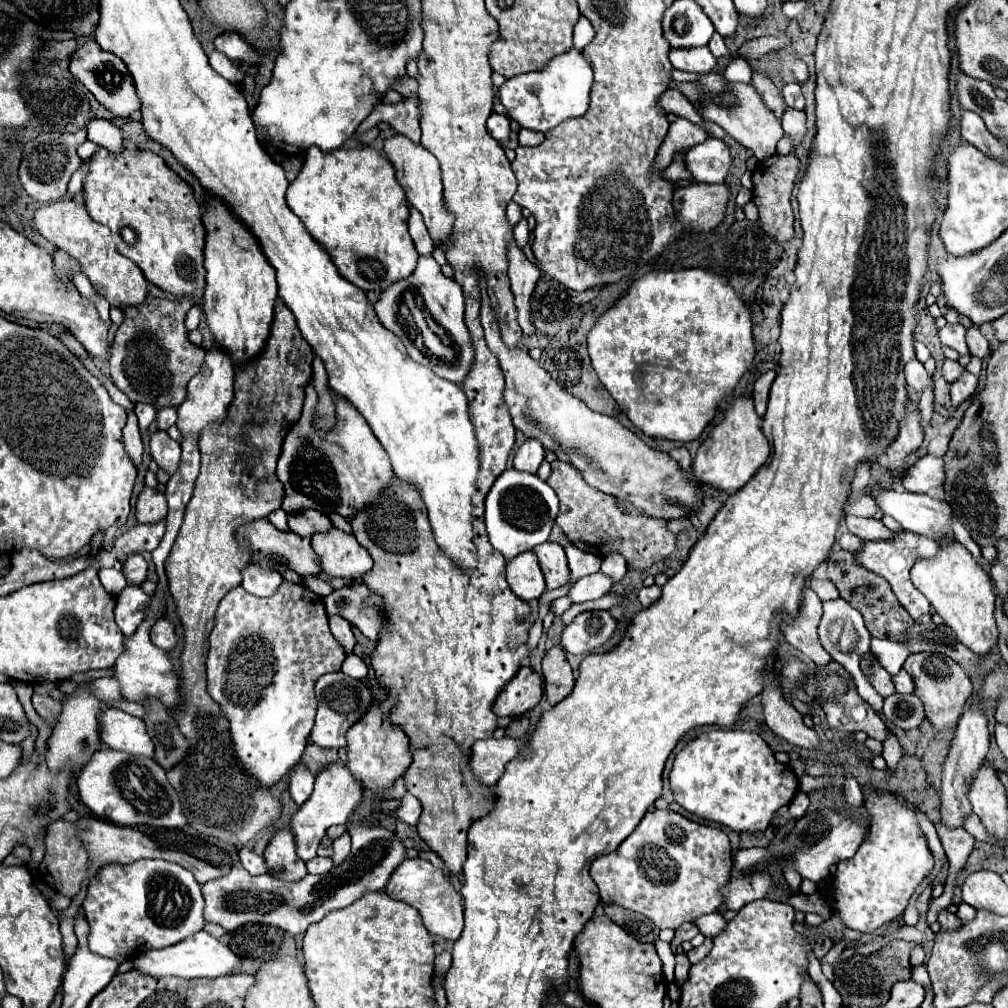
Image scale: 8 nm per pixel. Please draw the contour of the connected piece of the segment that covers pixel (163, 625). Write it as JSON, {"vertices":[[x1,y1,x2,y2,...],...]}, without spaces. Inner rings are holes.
{"vertices":[[158,619,150,629,150,641,164,651,170,651,176,645,174,625,168,619]]}

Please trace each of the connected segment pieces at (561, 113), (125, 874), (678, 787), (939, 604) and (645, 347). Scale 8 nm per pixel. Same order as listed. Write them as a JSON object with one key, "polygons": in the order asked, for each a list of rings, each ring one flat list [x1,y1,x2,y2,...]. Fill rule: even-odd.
{"polygons":[[[572,47,570,51,556,55,542,71,524,73,508,79,500,87,500,101,506,107,508,117,516,119,520,127,546,133,558,123,586,113,590,101,588,97,590,87,592,87,592,65,582,55,582,51]],[[142,859,130,865,104,865,90,881,82,907,90,925,90,951,118,963,150,949,170,947,204,927,200,885,188,869,164,859]],[[716,729,690,739,670,771,674,801,686,811,734,831,764,831,774,813,798,793,798,777,774,759,768,743,752,731]],[[940,541,938,553,930,559,916,561,910,571,912,583,930,601,944,623,954,629,960,643,978,655,986,655,998,641,998,629,994,621,994,591,992,579,984,567,972,557,972,553,954,541]],[[680,269,680,271,658,271,658,273,648,273,640,277,638,281,632,283,628,293,620,297,606,313,602,313,592,331,588,333,588,353,592,359,592,367,600,379,600,383,608,389,608,393,614,397,618,407,628,415,628,419,634,423,636,429,640,429,648,437,662,437,670,441,694,441,700,437,704,427,714,419,718,405,722,399,736,387,738,379,744,375,744,371,750,367,754,359,754,341,752,341,752,323,750,323,750,311,744,305,744,301,738,297,738,293,726,283,726,279,708,273,704,269]]]}

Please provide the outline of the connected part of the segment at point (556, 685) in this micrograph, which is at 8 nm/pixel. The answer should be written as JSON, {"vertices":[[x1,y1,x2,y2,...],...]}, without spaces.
{"vertices":[[556,645,546,651,542,659,542,673,544,673,544,691,550,705,560,703,568,697,574,689,574,673,566,661,566,651]]}

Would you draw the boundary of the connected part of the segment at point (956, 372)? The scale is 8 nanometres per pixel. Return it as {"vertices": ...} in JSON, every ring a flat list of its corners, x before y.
{"vertices":[[946,359,944,365,942,365,942,375,944,375,944,379,946,379,948,383,956,381,956,379,960,377,962,371,964,371,964,367,962,367,958,361,950,361,950,359]]}

